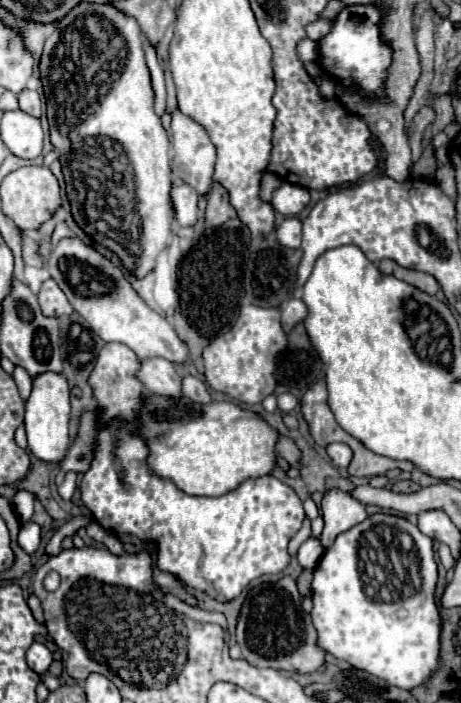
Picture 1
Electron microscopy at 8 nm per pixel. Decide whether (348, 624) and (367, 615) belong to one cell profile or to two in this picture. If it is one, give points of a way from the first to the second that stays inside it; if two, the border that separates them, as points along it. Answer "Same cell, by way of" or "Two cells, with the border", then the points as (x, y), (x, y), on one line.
Same cell, by way of (359, 620)

